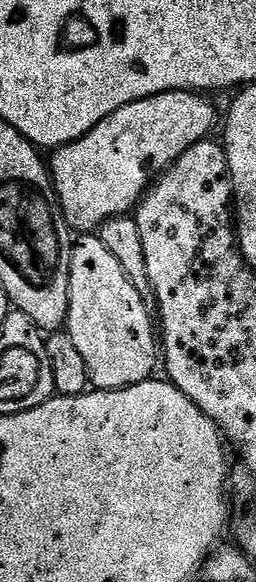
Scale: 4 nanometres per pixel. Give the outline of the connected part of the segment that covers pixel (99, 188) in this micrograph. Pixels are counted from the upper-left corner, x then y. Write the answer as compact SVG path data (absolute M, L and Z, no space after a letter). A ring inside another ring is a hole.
M173 90L144 100L136 100L132 104L124 104L124 108L116 108L112 116L100 120L100 124L96 124L92 132L80 136L80 140L69 142L53 151L51 158L54 159L49 159L48 173L53 181L54 193L58 196L58 204L67 227L74 232L94 232L110 218L129 215L142 201L151 185L152 176L172 165L180 156L184 156L188 148L211 137L214 106L206 98L209 97L202 92Z

